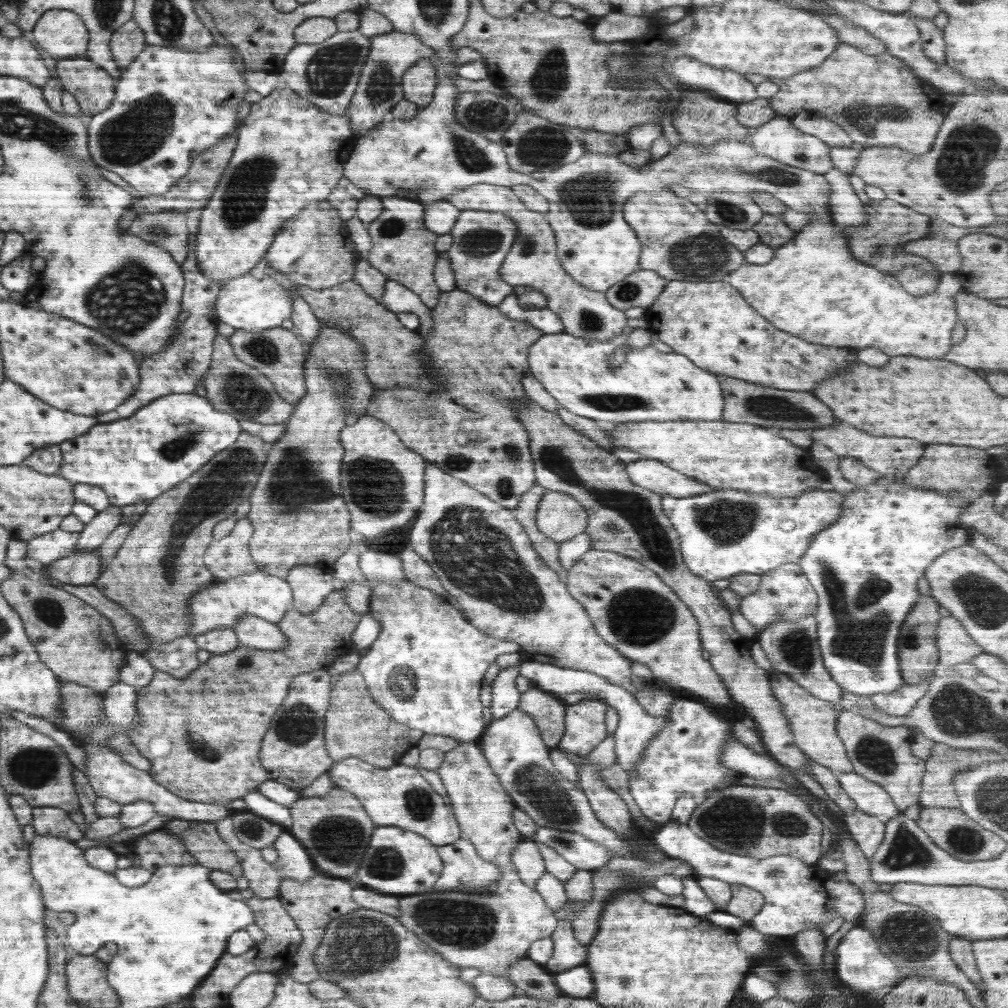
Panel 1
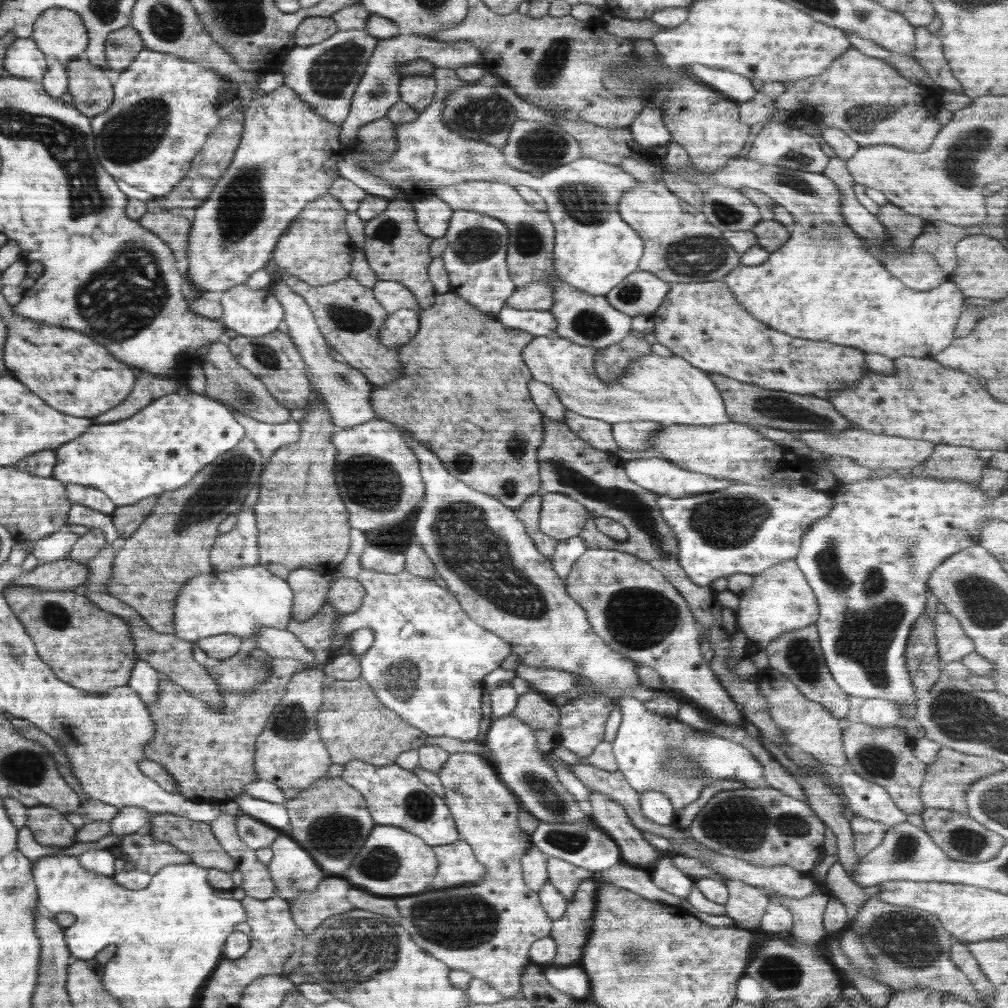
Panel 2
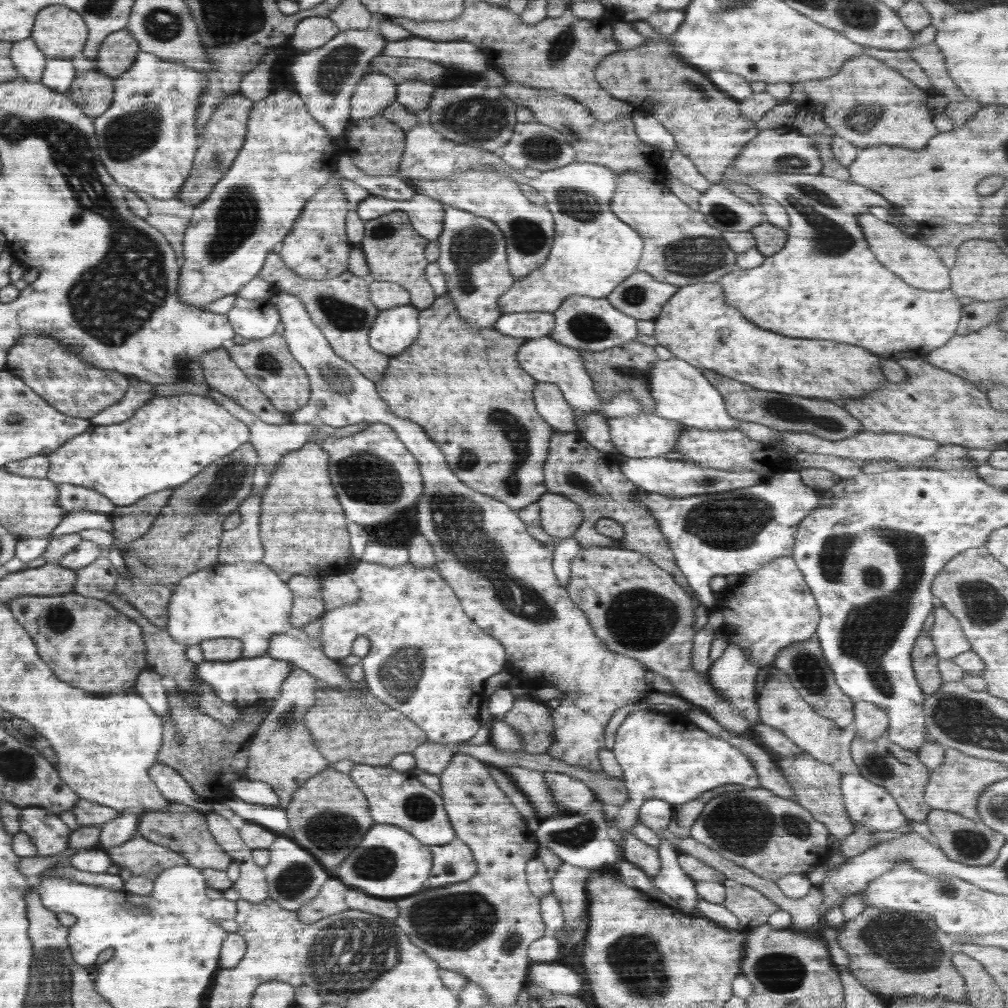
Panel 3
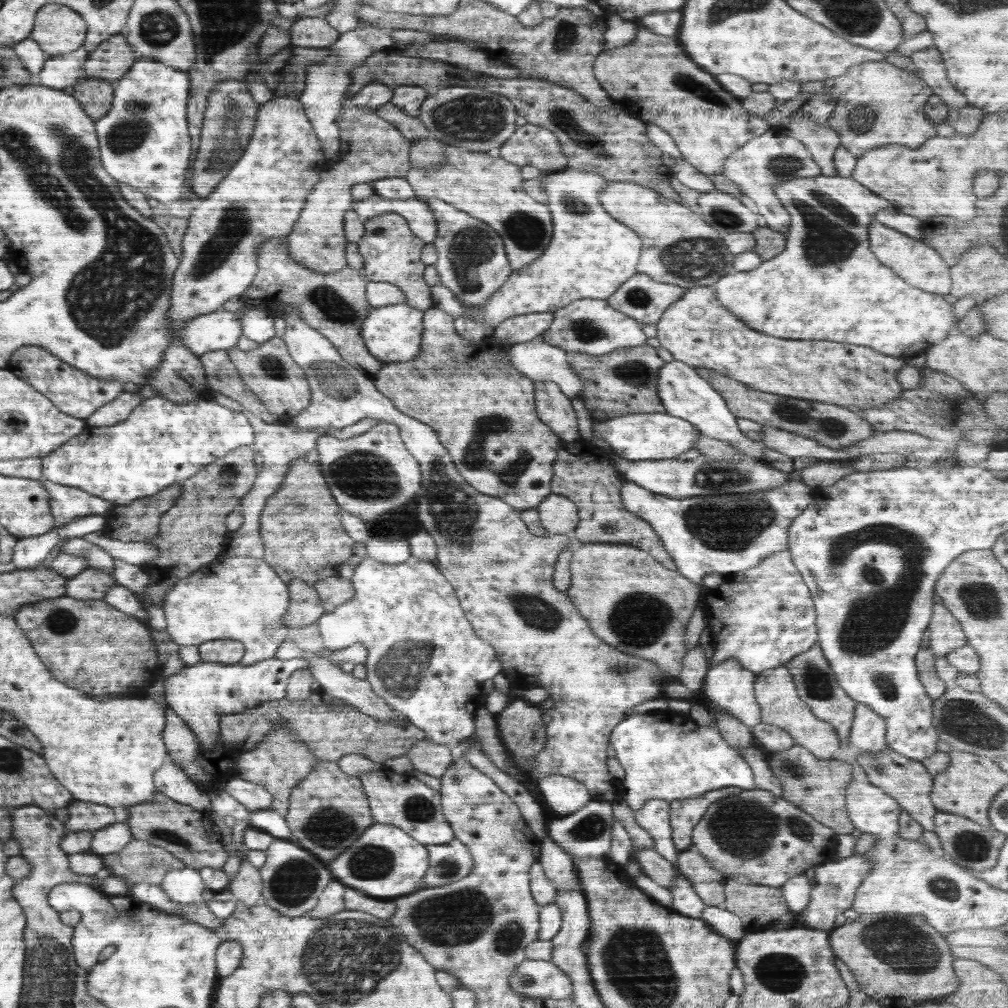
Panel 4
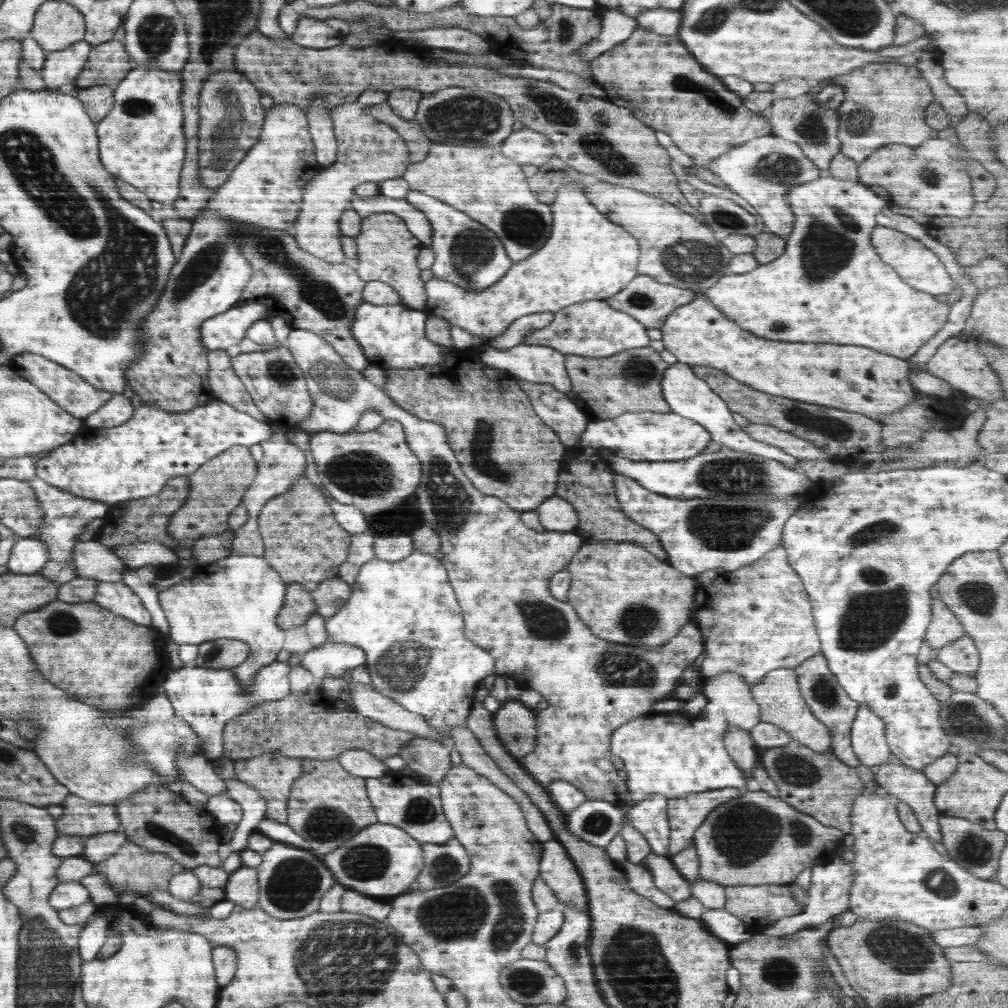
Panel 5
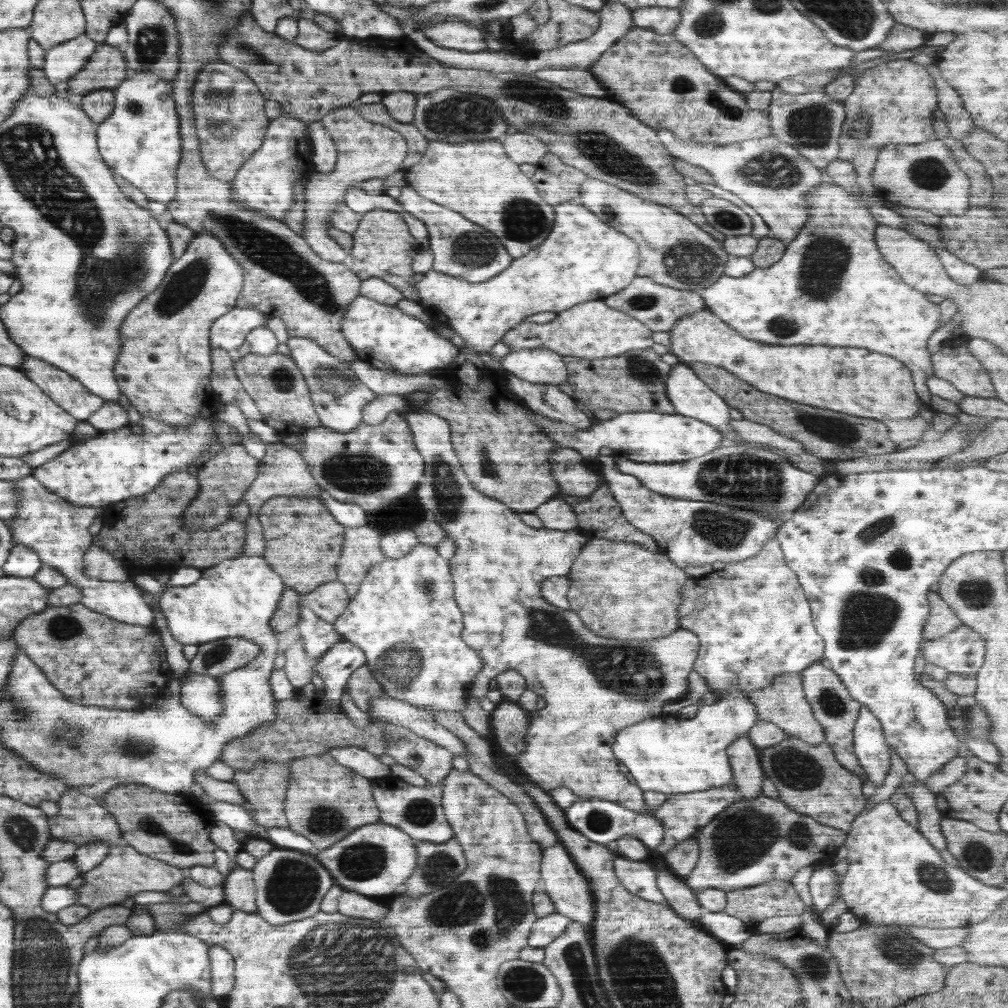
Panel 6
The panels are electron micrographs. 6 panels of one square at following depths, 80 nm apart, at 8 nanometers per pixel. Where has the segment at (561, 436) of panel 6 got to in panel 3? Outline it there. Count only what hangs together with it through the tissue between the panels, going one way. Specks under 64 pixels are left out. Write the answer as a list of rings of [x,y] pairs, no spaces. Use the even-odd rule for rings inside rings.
[[[641,413],[638,416],[625,416],[624,418],[607,419],[608,428],[610,428],[610,439],[615,444],[615,447],[622,452],[627,458],[650,458],[662,457],[662,454],[673,452],[673,448],[680,438],[680,434],[689,427],[681,422],[668,420],[661,416],[653,414],[644,415]]]

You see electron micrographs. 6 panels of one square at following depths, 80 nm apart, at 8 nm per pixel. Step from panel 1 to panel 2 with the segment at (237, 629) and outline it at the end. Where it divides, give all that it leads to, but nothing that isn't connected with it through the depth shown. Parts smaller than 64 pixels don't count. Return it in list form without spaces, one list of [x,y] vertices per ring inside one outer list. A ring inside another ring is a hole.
[[[262,627],[256,636],[256,645],[259,652],[266,653],[272,658],[294,658],[310,670],[324,670],[328,664],[318,665],[314,651],[308,651],[302,642],[286,629]]]

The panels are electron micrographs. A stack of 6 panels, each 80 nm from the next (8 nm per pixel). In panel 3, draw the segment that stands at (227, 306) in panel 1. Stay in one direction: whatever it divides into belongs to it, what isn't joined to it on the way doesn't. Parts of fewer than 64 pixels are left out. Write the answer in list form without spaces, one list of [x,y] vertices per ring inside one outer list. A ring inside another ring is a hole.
[[[236,294],[234,306],[225,314],[235,334],[244,339],[258,340],[276,332],[280,313],[274,304],[263,300],[244,300]]]

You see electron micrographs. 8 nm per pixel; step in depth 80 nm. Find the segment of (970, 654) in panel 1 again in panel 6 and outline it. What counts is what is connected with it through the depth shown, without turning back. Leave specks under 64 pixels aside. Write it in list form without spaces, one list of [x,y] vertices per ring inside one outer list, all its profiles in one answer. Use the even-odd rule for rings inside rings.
[[[929,590],[927,599],[930,610],[928,620],[922,632],[923,639],[932,640],[944,637],[954,632],[961,625],[961,620],[942,598],[940,598],[937,592]]]

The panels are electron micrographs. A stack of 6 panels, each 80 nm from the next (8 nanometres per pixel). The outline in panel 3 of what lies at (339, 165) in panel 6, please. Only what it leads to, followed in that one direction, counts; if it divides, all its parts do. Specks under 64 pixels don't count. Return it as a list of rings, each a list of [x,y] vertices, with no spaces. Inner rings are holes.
[[[382,115],[372,118],[352,120],[349,118],[345,126],[346,144],[341,152],[348,152],[353,164],[366,176],[396,176],[402,164],[405,147],[405,132]],[[338,170],[332,173],[330,181],[306,202],[300,217],[294,222],[292,231],[279,244],[277,253],[282,262],[302,278],[314,280],[336,278],[348,271],[349,254],[354,244],[348,240],[345,232],[346,216],[350,204],[340,191],[340,182],[346,180]]]

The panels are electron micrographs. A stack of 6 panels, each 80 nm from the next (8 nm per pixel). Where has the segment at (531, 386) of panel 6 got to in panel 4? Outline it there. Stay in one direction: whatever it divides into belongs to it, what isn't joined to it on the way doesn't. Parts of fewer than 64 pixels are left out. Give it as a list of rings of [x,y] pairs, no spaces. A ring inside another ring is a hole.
[[[535,381],[535,409],[539,419],[559,437],[572,442],[580,439],[576,413],[569,399],[556,383]]]

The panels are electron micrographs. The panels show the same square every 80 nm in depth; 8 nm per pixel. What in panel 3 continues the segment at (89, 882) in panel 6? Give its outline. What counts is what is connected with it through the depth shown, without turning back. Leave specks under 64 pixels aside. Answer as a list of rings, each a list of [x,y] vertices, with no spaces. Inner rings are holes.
[[[136,835],[120,846],[107,850],[113,864],[122,867],[124,875],[144,875],[152,882],[166,869],[180,866],[187,861],[177,852],[150,839]]]

